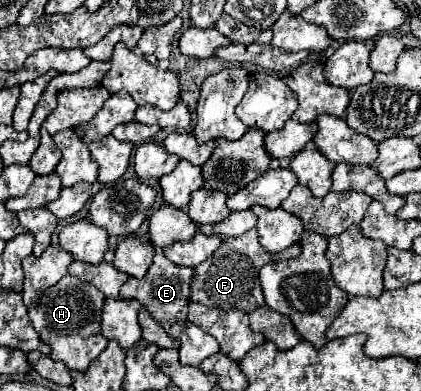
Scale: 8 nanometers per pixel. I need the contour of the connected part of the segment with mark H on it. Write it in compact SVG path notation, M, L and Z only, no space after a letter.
M65 275L57 285L41 295L41 303L29 311L29 319L33 321L41 341L51 347L53 361L61 361L75 371L87 371L89 363L99 357L99 353L107 347L107 339L99 331L103 299L103 293L91 283L71 275Z

